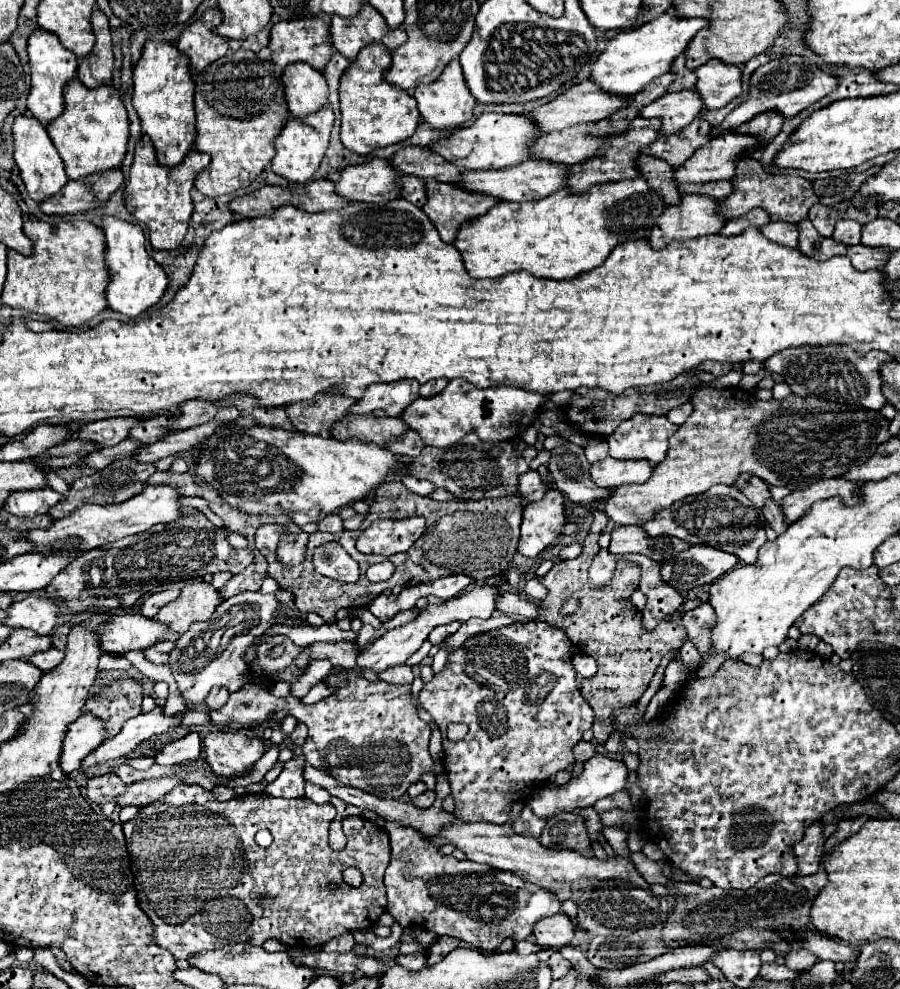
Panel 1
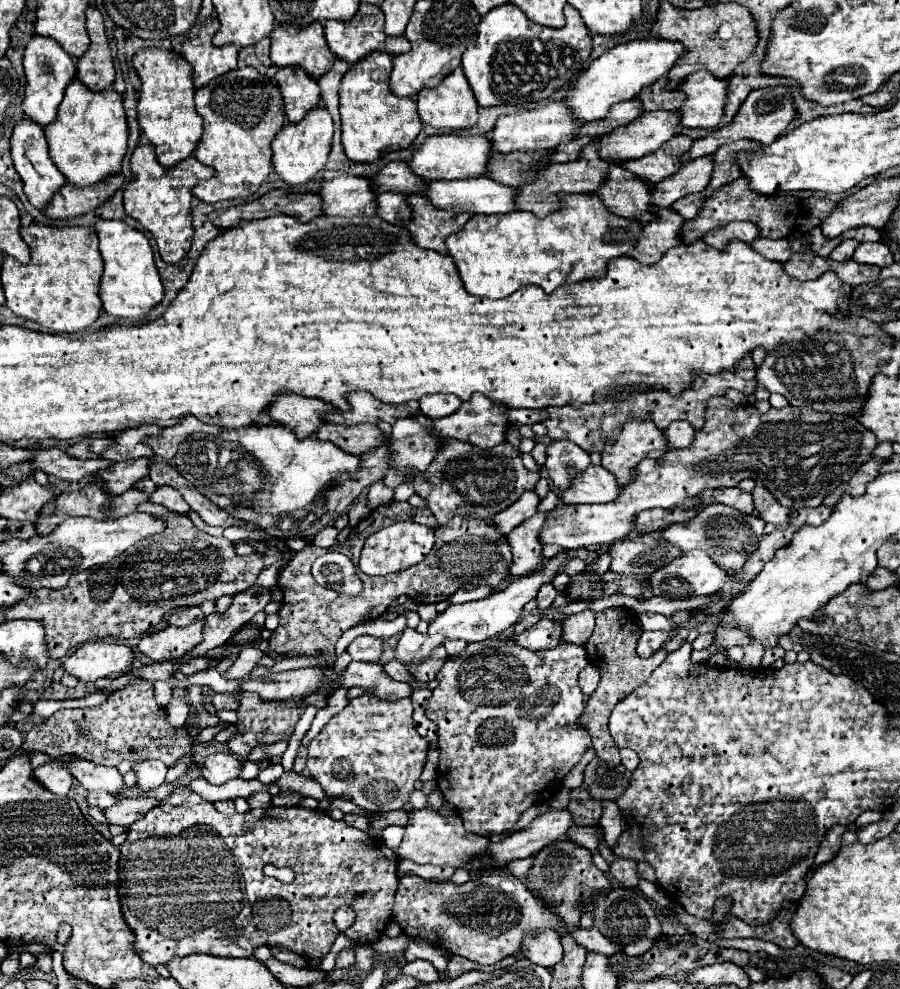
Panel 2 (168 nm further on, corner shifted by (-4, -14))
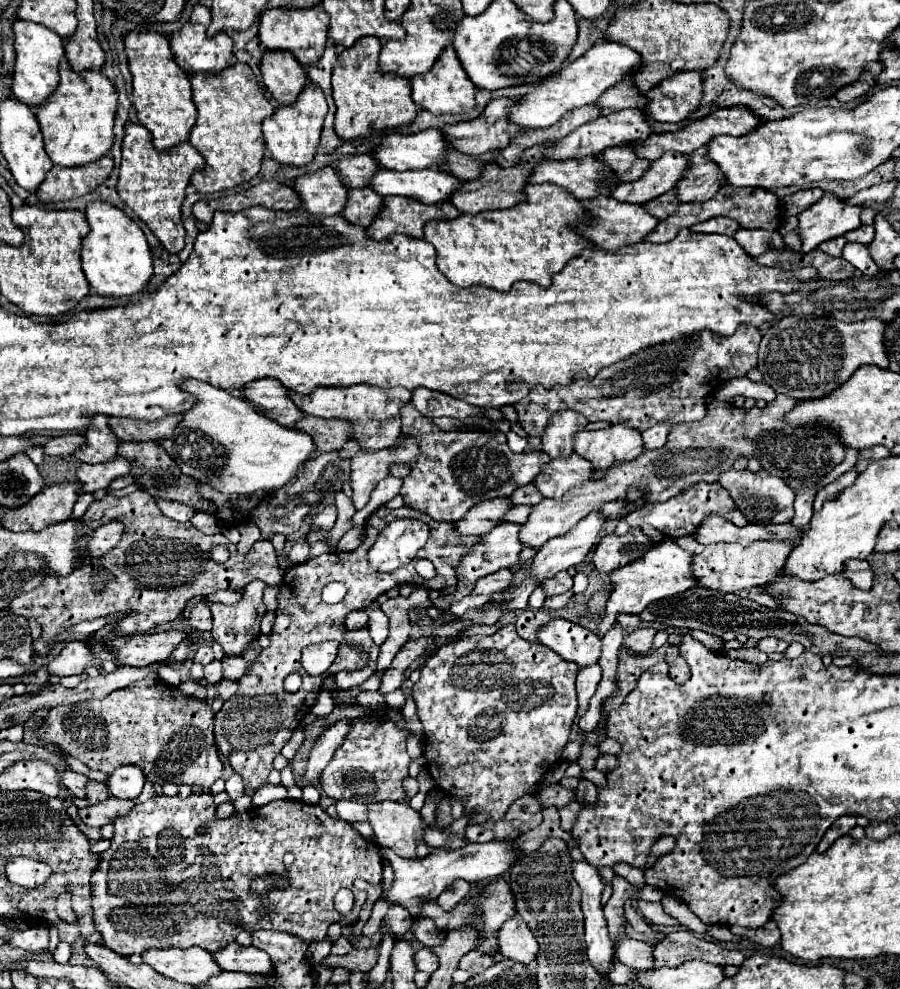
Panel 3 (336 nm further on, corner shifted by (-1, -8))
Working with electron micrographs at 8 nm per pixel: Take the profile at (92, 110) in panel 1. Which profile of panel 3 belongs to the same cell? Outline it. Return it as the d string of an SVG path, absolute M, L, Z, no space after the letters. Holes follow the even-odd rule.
M67 60L59 64L59 74L59 86L55 88L55 94L51 94L43 106L35 108L35 116L45 140L45 150L53 164L83 166L109 154L111 150L117 92L101 72L85 70L83 74L75 74Z

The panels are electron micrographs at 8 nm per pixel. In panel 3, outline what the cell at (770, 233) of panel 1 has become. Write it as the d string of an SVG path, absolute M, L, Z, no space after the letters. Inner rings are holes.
M739 228L733 236L739 246L743 246L743 250L747 250L749 256L759 256L765 250L773 248L783 248L783 238L779 232L767 232L767 230L747 230L747 228Z

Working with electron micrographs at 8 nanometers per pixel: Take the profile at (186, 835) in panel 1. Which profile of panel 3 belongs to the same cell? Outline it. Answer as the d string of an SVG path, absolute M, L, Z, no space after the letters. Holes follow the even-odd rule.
M201 794L201 796L187 796L185 800L181 800L179 796L153 796L151 800L143 802L143 804L137 804L131 808L131 812L123 818L117 818L113 822L115 826L115 834L111 838L111 846L99 854L99 866L95 868L95 874L91 876L91 886L93 886L93 922L95 922L95 928L99 930L101 938L103 938L103 946L111 948L113 952L121 954L121 956L131 956L131 954L143 954L145 950L149 948L191 948L191 946L199 946L203 950L209 950L209 952L215 952L215 950L221 950L223 946L235 942L237 934L241 930L247 930L247 932L255 932L259 928L263 930L273 930L273 932L291 932L291 934L297 934L299 938L303 940L323 940L327 936L327 928L331 922L341 922L341 924L347 924L345 920L341 920L341 914L335 910L333 906L333 896L339 888L349 888L355 896L355 904L353 904L353 910L347 914L351 916L351 926L359 920L359 912L361 912L361 906L367 898L367 894L363 890L355 890L353 888L353 880L355 878L363 878L365 882L369 884L379 884L381 882L381 876L383 876L383 864L381 864L381 854L379 854L379 846L371 840L365 840L361 838L349 822L345 820L333 820L327 816L327 812L321 808L321 806L309 806L305 802L295 802L295 800L275 800L275 802L269 802L267 806L263 808L255 808L255 810L247 810L243 814L233 814L225 820L219 820L215 816L215 802L213 802L213 796L211 794ZM201 824L209 824L209 830L207 834L197 834L197 828ZM287 852L293 852L295 854L295 862L291 866L285 866L283 864L283 856ZM267 872L283 872L289 880L291 880L291 886L287 888L275 888L269 896L249 896L249 890L251 890L251 882L253 878L259 878Z

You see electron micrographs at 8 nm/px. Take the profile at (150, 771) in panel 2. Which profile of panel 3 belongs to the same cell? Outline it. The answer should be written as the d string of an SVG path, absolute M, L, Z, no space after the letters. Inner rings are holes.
M121 766L113 770L105 780L109 796L123 800L137 798L143 790L143 784L145 784L145 776L139 766Z

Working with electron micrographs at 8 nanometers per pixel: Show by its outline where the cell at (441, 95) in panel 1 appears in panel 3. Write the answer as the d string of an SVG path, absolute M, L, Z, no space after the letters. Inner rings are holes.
M447 46L447 50L439 54L439 62L435 62L435 66L427 74L411 78L411 94L417 106L433 114L461 114L475 108L475 84L471 82L471 78L467 78L467 72L463 70L453 46Z

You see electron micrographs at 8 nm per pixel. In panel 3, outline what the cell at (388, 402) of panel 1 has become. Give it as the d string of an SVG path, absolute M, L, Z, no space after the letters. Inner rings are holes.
M351 386L351 388L319 388L309 396L289 392L295 406L303 414L319 418L343 418L351 424L351 440L361 444L361 450L383 450L397 442L401 434L399 410L404 403L411 401L412 392L404 387L383 390L377 386Z

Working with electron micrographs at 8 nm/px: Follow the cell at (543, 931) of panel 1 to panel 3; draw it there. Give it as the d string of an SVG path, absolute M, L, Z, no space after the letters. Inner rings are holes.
M519 916L507 920L499 928L497 942L499 942L499 952L503 958L509 958L521 964L531 964L539 950L535 934Z

